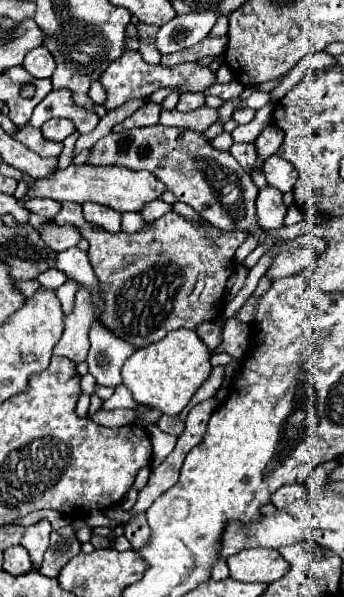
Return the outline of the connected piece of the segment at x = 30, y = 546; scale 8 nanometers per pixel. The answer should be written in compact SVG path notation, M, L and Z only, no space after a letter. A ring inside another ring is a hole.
M40 520L40 522L36 522L36 524L32 524L32 526L28 526L26 530L24 530L24 534L22 534L22 546L30 552L30 558L32 558L32 562L40 568L40 564L42 564L42 556L44 556L44 552L46 552L46 548L48 548L48 540L50 540L50 522L48 520Z

